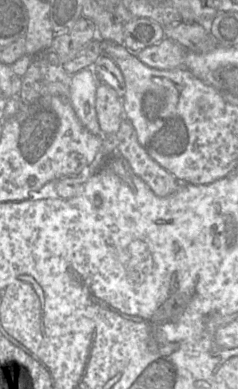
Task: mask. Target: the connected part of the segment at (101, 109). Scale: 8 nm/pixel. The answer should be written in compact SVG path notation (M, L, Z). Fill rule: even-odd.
M100 84L96 91L96 112L103 135L115 134L125 118L123 97L110 86Z

